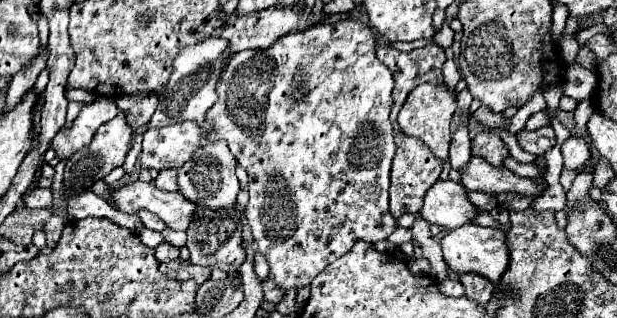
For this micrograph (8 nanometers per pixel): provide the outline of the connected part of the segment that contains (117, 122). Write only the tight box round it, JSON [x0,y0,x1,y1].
[65,111,133,195]

